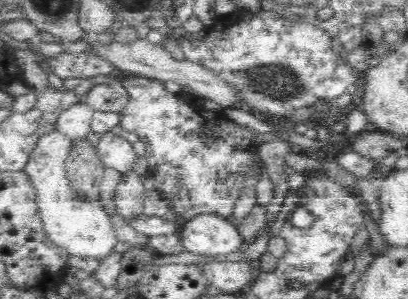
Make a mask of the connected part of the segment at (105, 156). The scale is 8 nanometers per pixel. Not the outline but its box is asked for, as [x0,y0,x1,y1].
[92,131,137,173]

